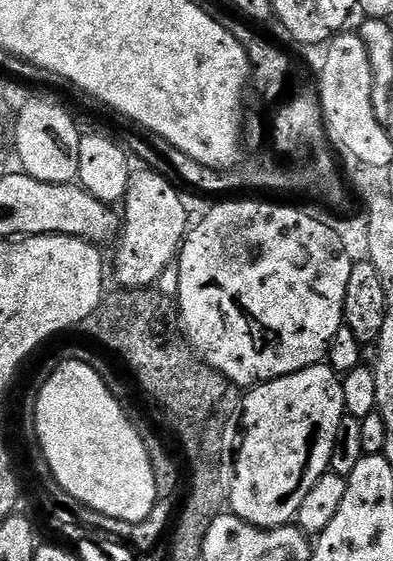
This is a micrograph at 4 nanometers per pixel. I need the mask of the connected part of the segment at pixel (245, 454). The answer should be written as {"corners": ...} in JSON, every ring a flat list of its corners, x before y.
{"corners":[[318,363,274,381,263,381,244,394,241,450,238,448,235,453,233,482,227,502,234,517,260,529,279,529,296,518,303,498,311,492,311,487,319,483,323,474,330,472,335,435,339,435,339,423,346,416,341,382,342,378,329,364]]}

